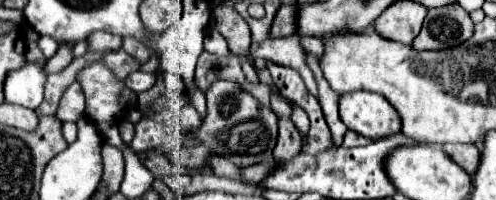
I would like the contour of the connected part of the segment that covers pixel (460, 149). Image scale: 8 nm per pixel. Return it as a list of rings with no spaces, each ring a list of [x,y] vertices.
[[[445,143],[443,151],[459,165],[463,167],[469,175],[475,173],[475,167],[479,163],[479,149],[475,145],[465,145],[465,143]]]

